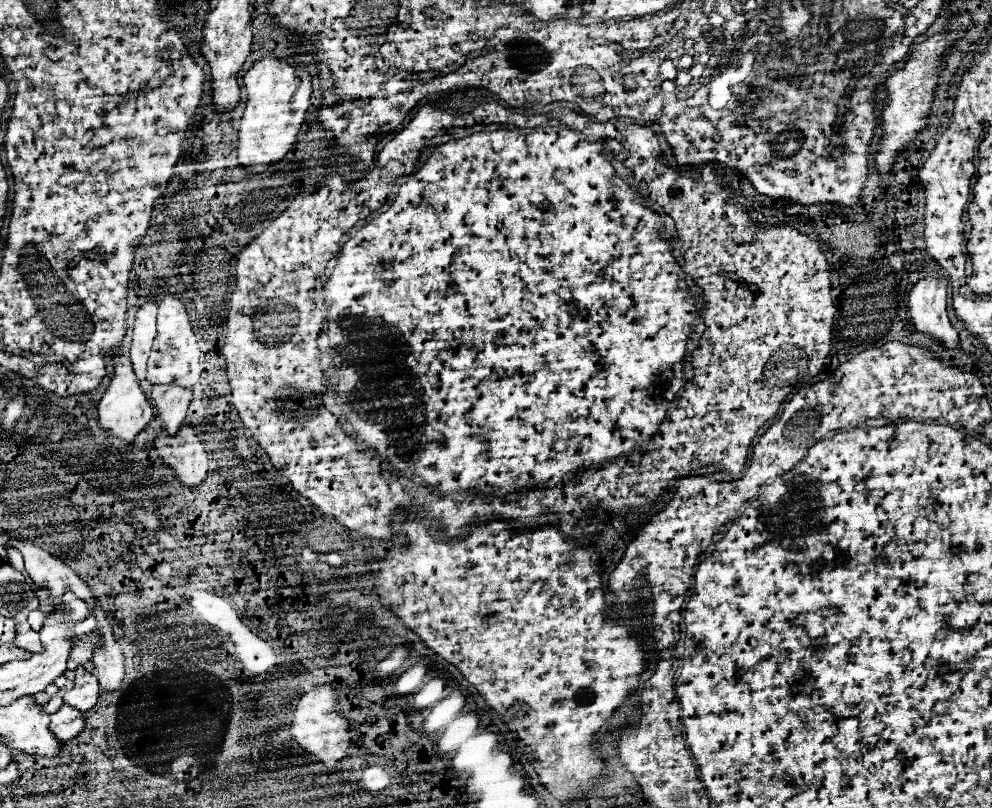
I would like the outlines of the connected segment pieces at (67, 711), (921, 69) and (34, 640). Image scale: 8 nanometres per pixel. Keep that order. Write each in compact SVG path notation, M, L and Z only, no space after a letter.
M63 706L59 712L51 714L49 726L53 728L53 734L57 734L59 740L67 742L67 740L75 738L85 728L85 718L77 708Z
M961 12L957 18L951 20L949 30L945 34L937 34L937 36L921 42L917 46L917 50L911 54L911 58L907 60L907 64L885 80L889 96L887 96L887 104L883 108L883 142L881 142L881 148L875 156L877 170L883 174L883 182L881 182L883 188L887 186L887 172L889 172L889 166L893 164L893 160L895 160L895 154L901 150L901 146L907 146L909 142L913 142L915 134L921 128L925 128L925 124L927 124L927 114L929 114L929 108L931 108L933 90L937 86L939 56L945 54L945 50L949 46L953 46L955 40L959 38L959 34L963 30L971 28L971 24L973 24L971 16L967 12Z
M27 622L23 624L17 624L17 638L15 638L15 644L23 650L29 650L29 652L43 652L43 644L39 642L39 632L35 632Z

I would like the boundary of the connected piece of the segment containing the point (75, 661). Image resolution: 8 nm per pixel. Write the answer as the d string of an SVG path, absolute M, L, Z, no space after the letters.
M89 632L89 634L79 636L71 648L71 654L69 654L69 660L67 660L67 668L75 670L81 664L93 662L95 652L101 650L101 648L103 648L103 636L99 632Z

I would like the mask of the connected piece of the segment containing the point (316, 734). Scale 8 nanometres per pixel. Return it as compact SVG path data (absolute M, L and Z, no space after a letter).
M329 684L315 686L311 692L301 696L295 708L295 720L291 722L291 736L323 764L335 764L337 760L345 758L351 744L351 724L343 712L337 712L337 696L339 690Z

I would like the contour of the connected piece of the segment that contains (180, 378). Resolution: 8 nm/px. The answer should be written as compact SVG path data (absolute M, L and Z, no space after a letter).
M165 294L159 302L157 316L157 338L147 362L147 380L151 384L177 384L195 386L201 376L201 350L197 344L195 330L189 322L183 302L175 294Z

